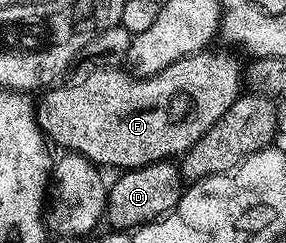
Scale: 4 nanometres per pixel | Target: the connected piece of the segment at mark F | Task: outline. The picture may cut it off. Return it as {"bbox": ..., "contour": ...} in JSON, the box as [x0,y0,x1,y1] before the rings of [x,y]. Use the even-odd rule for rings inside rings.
{"bbox":[38,53,242,171],"contour":[[[208,53],[191,54],[170,64],[162,72],[133,79],[127,78],[120,68],[93,69],[96,71],[77,86],[49,89],[44,98],[44,108],[39,109],[38,121],[41,127],[46,128],[53,143],[56,141],[64,146],[60,148],[65,151],[84,155],[101,168],[120,166],[121,171],[137,170],[151,162],[175,159],[184,155],[228,111],[242,90],[241,63],[236,63],[228,54]]]}

